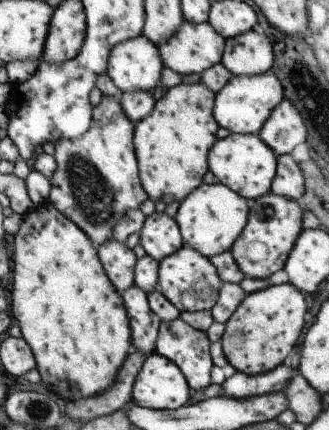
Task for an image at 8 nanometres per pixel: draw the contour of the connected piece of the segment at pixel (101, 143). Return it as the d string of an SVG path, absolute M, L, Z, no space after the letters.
M103 96L98 106L93 106L91 114L92 121L90 129L76 140L58 140L55 143L57 170L51 178L51 190L48 196L49 203L59 212L62 212L69 220L72 220L77 228L80 228L98 248L113 239L113 229L118 221L123 218L127 222L126 212L128 210L140 209L140 206L148 200L148 194L142 188L138 176L138 162L134 152L134 128L117 98Z

